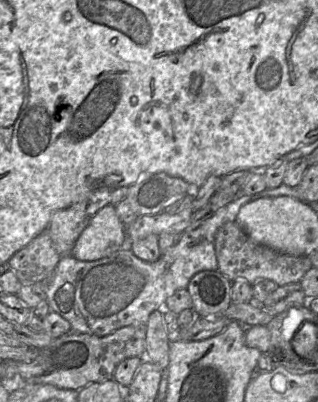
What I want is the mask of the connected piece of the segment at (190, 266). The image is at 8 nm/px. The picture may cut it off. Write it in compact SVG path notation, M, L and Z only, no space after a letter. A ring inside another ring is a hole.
M285 184L276 188L266 188L254 195L238 194L233 201L217 210L198 228L185 230L177 243L155 262L143 261L131 250L124 249L95 261L81 261L71 256L61 257L45 285L47 303L52 312L70 323L71 331L81 334L103 337L126 326L146 325L150 314L163 309L166 300L177 290L187 290L190 279L196 273L218 270L216 232L223 224L236 221L241 206L259 198L279 196L300 199L296 187Z

